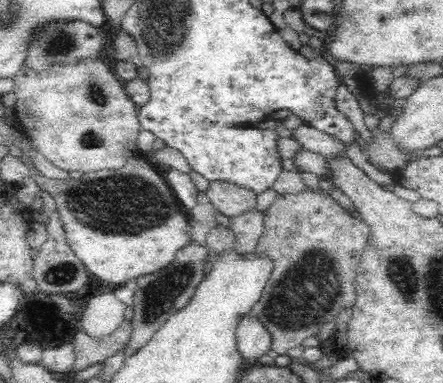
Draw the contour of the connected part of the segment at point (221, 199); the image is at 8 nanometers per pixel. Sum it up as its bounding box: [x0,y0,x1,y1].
[204,179,257,218]

